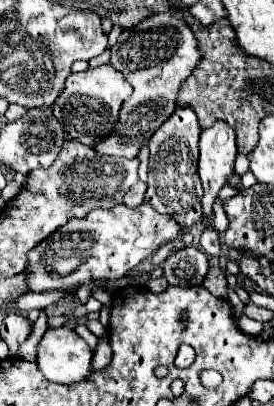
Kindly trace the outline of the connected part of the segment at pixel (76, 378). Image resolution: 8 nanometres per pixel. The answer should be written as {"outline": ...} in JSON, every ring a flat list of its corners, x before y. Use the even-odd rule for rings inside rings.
{"outline":[[47,329,37,353,41,373,53,383,79,383,91,373,93,351,71,329]]}

